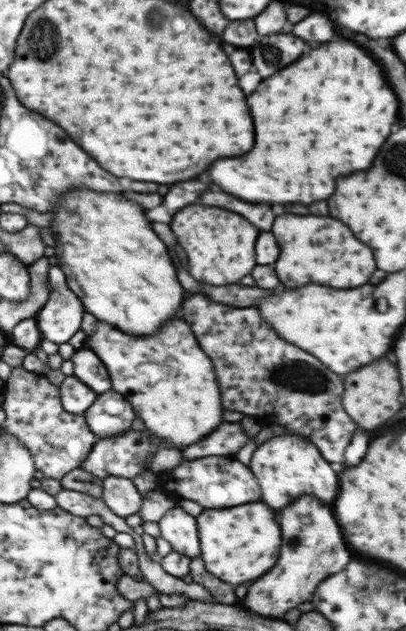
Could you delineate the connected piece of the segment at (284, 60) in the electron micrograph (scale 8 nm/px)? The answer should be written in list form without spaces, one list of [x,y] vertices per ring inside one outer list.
[[[290,34],[260,36],[254,46],[250,46],[250,56],[256,72],[262,78],[272,76],[280,68],[294,62],[304,52],[304,42]]]

